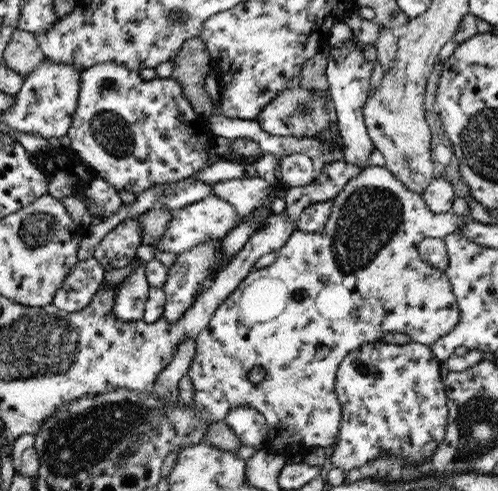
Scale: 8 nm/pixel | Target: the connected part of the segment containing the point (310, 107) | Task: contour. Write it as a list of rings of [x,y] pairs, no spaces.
[[[301,85],[285,88],[259,112],[255,121],[261,130],[278,137],[317,137],[319,132],[336,123],[336,117],[327,105],[327,93],[323,91],[309,91]]]

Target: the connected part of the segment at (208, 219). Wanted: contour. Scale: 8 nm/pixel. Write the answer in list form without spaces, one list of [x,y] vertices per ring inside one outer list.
[[[215,195],[205,196],[201,200],[193,201],[193,204],[185,205],[180,209],[171,211],[171,219],[165,225],[163,235],[155,241],[155,245],[139,246],[135,250],[137,256],[143,263],[147,263],[165,251],[180,254],[185,250],[197,246],[199,243],[211,241],[211,239],[223,238],[237,223],[237,212],[228,202],[217,198]]]

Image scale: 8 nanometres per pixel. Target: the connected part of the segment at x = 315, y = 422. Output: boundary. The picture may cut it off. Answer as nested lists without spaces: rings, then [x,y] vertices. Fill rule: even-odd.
[[[366,166],[361,169],[357,176],[353,176],[351,180],[348,180],[343,185],[343,189],[330,202],[331,212],[329,218],[327,218],[325,226],[318,233],[291,233],[279,251],[275,252],[276,257],[272,264],[261,269],[249,271],[248,276],[245,276],[237,284],[233,292],[230,292],[229,296],[226,296],[225,300],[222,300],[221,304],[217,305],[211,318],[207,321],[205,330],[201,330],[195,335],[195,353],[193,353],[193,359],[191,359],[189,367],[187,367],[187,376],[191,378],[191,384],[194,386],[191,411],[195,416],[201,414],[205,422],[212,423],[223,420],[225,414],[231,408],[237,408],[237,406],[253,408],[265,418],[266,435],[258,446],[270,454],[280,455],[285,458],[304,454],[311,447],[333,447],[333,444],[337,442],[339,422],[341,422],[341,407],[334,393],[335,373],[342,358],[348,352],[362,344],[380,342],[381,336],[385,332],[400,332],[409,336],[413,342],[429,346],[440,336],[449,332],[449,329],[452,329],[453,325],[455,325],[455,321],[459,319],[458,306],[444,271],[440,271],[421,261],[416,246],[419,244],[419,240],[423,240],[423,238],[441,239],[447,234],[459,232],[459,227],[465,221],[473,221],[472,218],[467,219],[467,217],[457,216],[451,210],[441,214],[431,212],[421,195],[407,190],[391,172],[381,166]],[[253,366],[261,366],[265,371],[265,376],[257,384],[252,384],[247,379],[247,372]]]

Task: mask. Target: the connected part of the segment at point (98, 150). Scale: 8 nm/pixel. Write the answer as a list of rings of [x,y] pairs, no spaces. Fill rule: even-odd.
[[[105,61],[91,65],[79,74],[79,94],[77,96],[76,112],[73,114],[71,125],[67,129],[67,134],[64,138],[66,147],[69,148],[83,163],[87,164],[88,168],[93,170],[94,176],[104,180],[108,185],[111,185],[115,191],[126,189],[133,194],[141,193],[145,189],[149,189],[154,184],[174,183],[192,176],[194,172],[204,168],[205,163],[212,156],[213,134],[208,128],[207,119],[195,113],[189,106],[187,98],[181,92],[181,86],[177,80],[173,80],[170,76],[167,78],[153,78],[151,80],[143,80],[139,77],[139,73],[133,69],[127,69],[123,65],[115,63],[115,61]]]

